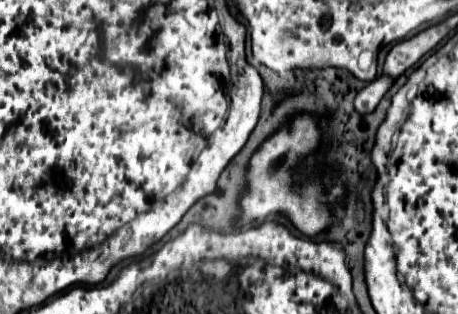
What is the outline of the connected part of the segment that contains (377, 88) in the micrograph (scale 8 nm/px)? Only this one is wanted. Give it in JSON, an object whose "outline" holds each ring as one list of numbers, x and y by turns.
{"outline":[[382,75,378,79,374,79,368,87,364,87,354,103,356,103,356,111,358,113,372,113,376,109,376,105,380,103,380,99,386,95,386,91,394,85,394,79,390,79,388,75]]}

